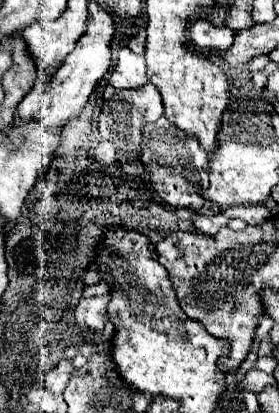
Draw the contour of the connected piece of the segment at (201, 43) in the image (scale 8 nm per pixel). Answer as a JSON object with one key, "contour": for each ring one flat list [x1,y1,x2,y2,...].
{"contour":[[195,21,191,25,191,43,195,49,199,51,205,51,205,49,211,49,211,51,223,51,227,47,231,47,233,39,235,39,235,33,227,27,215,27,211,25,209,21]]}

